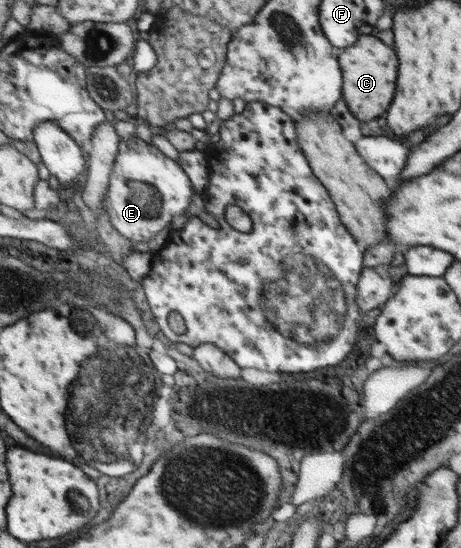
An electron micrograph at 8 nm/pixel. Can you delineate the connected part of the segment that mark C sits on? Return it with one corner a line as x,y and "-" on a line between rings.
362,36
354,48
342,50
342,76
346,76
346,106
354,118
368,122
380,116
394,94
396,80
396,56
374,36

